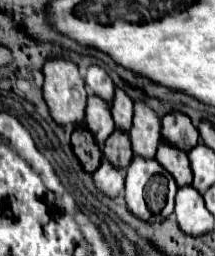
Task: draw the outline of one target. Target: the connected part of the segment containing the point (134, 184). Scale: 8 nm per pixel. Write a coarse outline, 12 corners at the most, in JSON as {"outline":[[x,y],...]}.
{"outline":[[133,157],[125,175],[129,211],[147,223],[163,221],[145,203],[145,185],[163,167]]}

